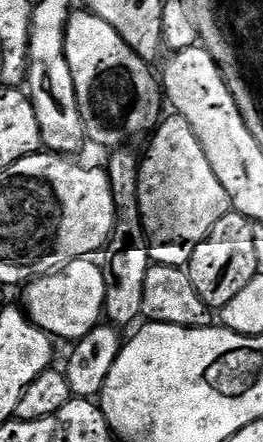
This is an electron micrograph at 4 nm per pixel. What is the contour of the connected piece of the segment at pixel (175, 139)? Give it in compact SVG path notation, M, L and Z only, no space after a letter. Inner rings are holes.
M182 115L170 116L160 120L152 136L153 144L141 160L139 201L150 260L185 269L191 261L191 253L195 253L195 245L211 233L213 226L228 215L231 208L227 189L219 185L215 169L211 169L211 161L207 161L207 153L203 153L203 145L199 145L199 137L195 137Z

